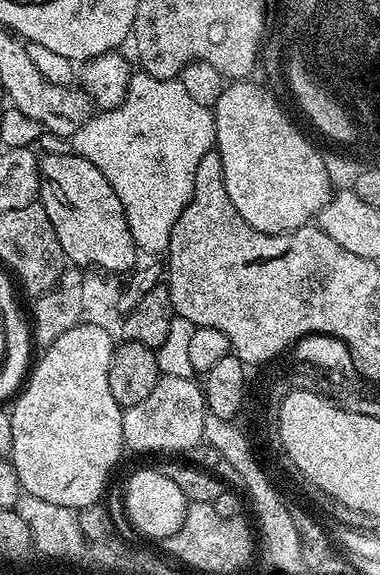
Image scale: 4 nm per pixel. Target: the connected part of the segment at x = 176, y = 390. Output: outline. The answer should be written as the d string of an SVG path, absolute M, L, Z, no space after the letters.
M159 375L156 387L144 402L136 402L136 406L125 409L122 414L122 442L127 449L134 452L170 452L166 454L182 454L194 448L204 440L206 425L206 393L201 383L194 378L172 378Z

